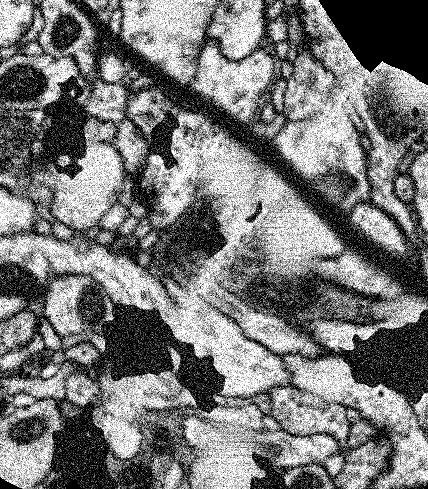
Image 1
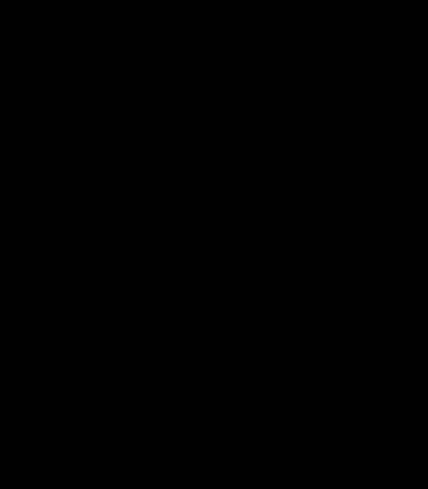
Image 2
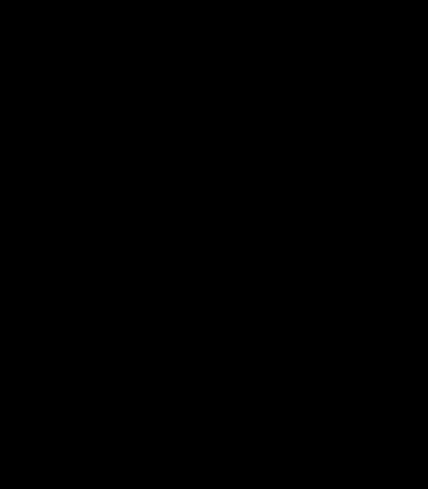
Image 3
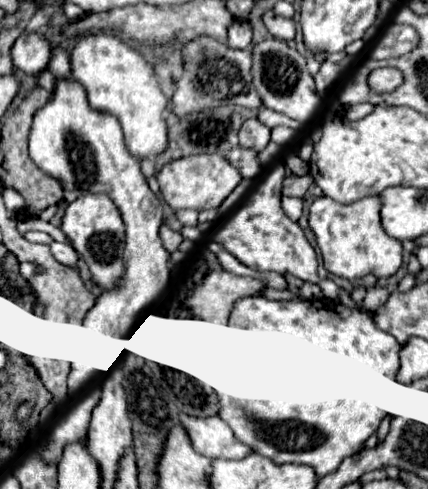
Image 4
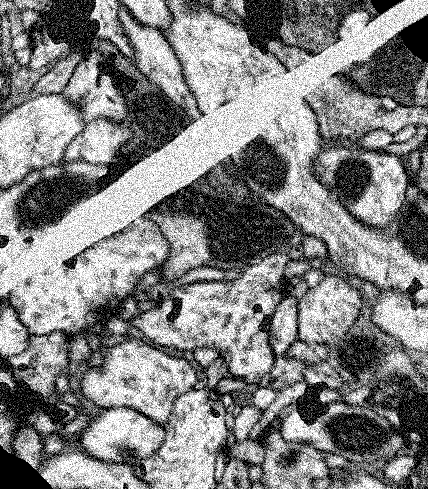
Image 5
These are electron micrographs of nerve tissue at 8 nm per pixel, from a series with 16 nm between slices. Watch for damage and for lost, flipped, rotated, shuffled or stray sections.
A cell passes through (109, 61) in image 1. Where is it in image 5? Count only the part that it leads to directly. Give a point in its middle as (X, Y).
(262, 397)

